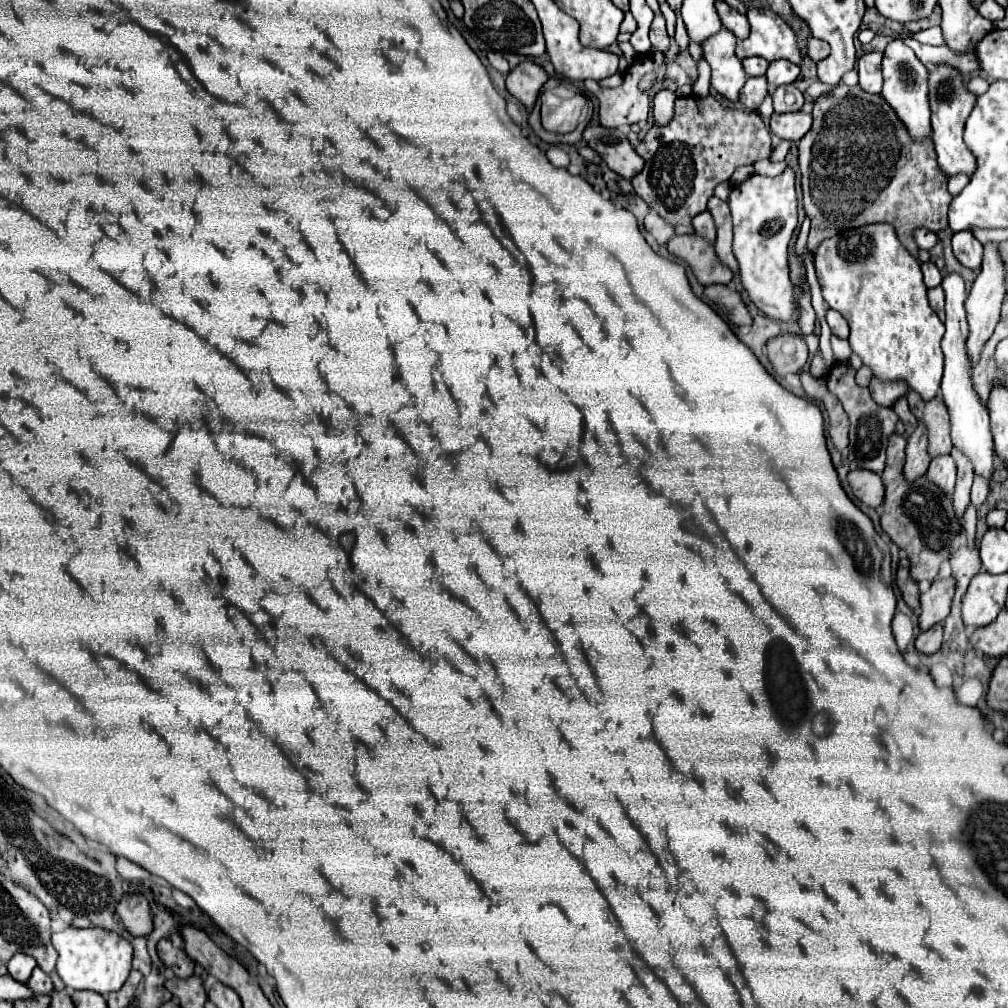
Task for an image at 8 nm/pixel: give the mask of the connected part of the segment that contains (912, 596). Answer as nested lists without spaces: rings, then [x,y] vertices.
[[[900,553],[900,563],[898,563],[898,571],[896,571],[896,585],[906,601],[906,605],[912,611],[920,609],[920,591],[918,591],[918,583],[912,581],[910,573],[908,573],[908,559],[904,557],[904,553]]]

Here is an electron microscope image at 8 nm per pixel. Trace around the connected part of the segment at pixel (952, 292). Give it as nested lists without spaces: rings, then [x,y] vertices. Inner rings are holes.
[[[948,273],[942,279],[942,289],[946,293],[946,333],[942,337],[942,351],[944,351],[944,377],[942,377],[942,397],[952,417],[952,445],[966,455],[966,459],[972,465],[974,477],[982,477],[988,487],[992,485],[994,475],[994,443],[990,433],[990,421],[988,421],[988,409],[978,401],[978,395],[974,395],[972,385],[972,365],[966,355],[966,337],[968,337],[968,323],[966,323],[966,285],[964,279],[958,273]]]

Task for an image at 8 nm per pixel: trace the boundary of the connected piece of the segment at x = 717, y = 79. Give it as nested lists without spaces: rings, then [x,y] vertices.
[[[720,29],[714,37],[702,43],[704,59],[712,69],[712,87],[716,93],[736,103],[742,85],[746,83],[746,73],[740,59],[736,57],[736,37],[728,29]]]

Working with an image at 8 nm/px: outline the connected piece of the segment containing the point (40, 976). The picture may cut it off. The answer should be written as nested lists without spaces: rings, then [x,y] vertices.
[[[36,967],[36,969],[32,971],[32,975],[30,975],[30,979],[26,981],[26,985],[30,987],[30,991],[34,991],[34,995],[46,995],[46,993],[50,993],[50,991],[54,989],[52,979],[50,979],[40,967]]]

